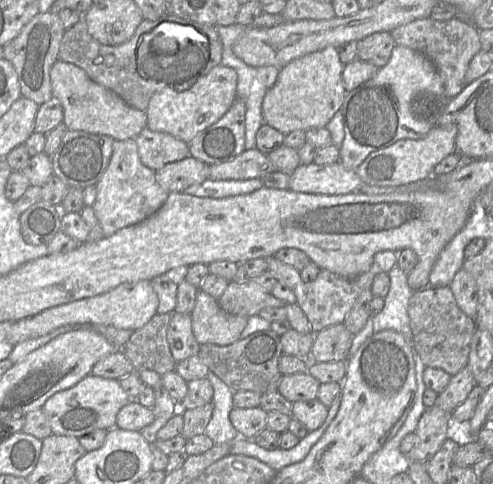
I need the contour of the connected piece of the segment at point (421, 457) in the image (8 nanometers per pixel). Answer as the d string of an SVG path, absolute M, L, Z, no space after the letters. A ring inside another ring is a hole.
M433 405L422 414L415 434L418 436L417 445L407 454L413 462L424 462L431 458L447 439L447 426L451 414Z

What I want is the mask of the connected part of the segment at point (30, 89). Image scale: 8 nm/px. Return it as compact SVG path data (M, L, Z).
M53 12L38 13L20 31L20 33L3 47L4 58L16 71L21 96L42 105L52 96L50 70L58 60L58 52L65 29L57 14Z

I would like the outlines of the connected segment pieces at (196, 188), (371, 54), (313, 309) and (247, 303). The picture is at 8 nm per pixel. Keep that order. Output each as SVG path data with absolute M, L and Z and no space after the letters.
M206 179L200 184L189 186L183 193L197 197L225 198L248 194L263 186L261 179L212 180Z
M376 32L357 42L357 59L381 68L385 66L396 42L390 32Z
M274 256L268 259L268 270L274 277L286 284L296 296L296 304L304 311L314 333L341 324L352 310L356 300L366 289L371 289L377 270L371 269L353 278L345 278L328 270L321 269L312 282L304 282L300 272Z
M230 281L224 293L218 298L223 311L247 318L258 315L264 308L284 307L286 302L280 300L251 281L237 283Z

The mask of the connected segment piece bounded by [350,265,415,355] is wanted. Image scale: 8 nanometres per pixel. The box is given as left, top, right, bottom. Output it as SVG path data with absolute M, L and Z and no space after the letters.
M397 265L388 272L388 275L390 289L385 297L384 307L376 316L369 316L365 327L354 335L350 355L354 355L372 334L383 330L397 331L404 335L407 341L412 342L408 303L415 290L408 285L407 274Z

